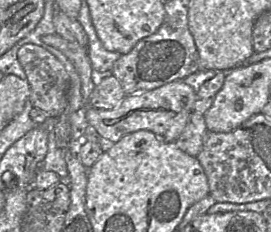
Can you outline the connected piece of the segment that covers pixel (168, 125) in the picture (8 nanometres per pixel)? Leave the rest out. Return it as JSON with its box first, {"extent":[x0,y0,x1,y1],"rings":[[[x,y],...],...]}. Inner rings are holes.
{"extent":[86,80,196,142],"rings":[[[182,80],[172,81],[153,90],[126,95],[120,104],[104,110],[89,106],[86,119],[89,126],[106,141],[118,142],[127,134],[148,130],[165,142],[176,142],[193,112],[196,92]]]}

